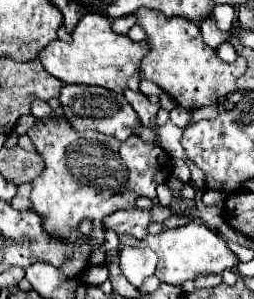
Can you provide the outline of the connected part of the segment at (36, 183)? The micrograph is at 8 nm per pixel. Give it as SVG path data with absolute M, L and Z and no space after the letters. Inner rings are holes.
M49 116L49 118L43 118L43 120L37 120L35 126L27 132L31 142L35 144L37 152L43 156L43 162L45 162L45 170L41 172L41 176L37 180L33 180L33 192L31 192L31 202L33 202L33 210L43 216L45 220L45 230L59 236L61 240L67 240L67 242L77 242L77 228L79 228L79 222L85 220L85 218L91 218L93 220L93 238L89 238L87 242L77 242L77 248L75 248L75 254L71 260L67 260L63 266L61 266L61 272L69 278L75 278L79 276L85 268L87 268L87 258L89 258L89 252L97 246L103 244L103 226L101 226L101 220L117 210L125 210L125 208L133 208L135 206L135 200L139 196L149 196L149 198L155 198L155 188L159 184L165 184L167 178L171 176L171 156L157 144L153 142L145 142L141 140L141 136L129 136L129 140L125 142L119 142L111 136L105 136L105 134L99 134L99 132L75 132L69 122L63 118L63 116Z

